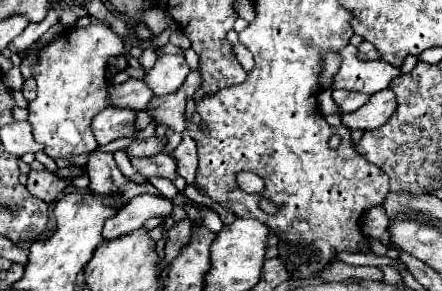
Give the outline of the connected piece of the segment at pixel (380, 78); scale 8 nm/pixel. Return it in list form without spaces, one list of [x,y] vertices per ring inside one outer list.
[[[347,45],[341,55],[339,71],[333,79],[333,89],[347,89],[347,91],[365,91],[369,95],[387,89],[389,83],[401,75],[401,69],[391,67],[383,61],[361,61],[357,57],[357,47]]]

